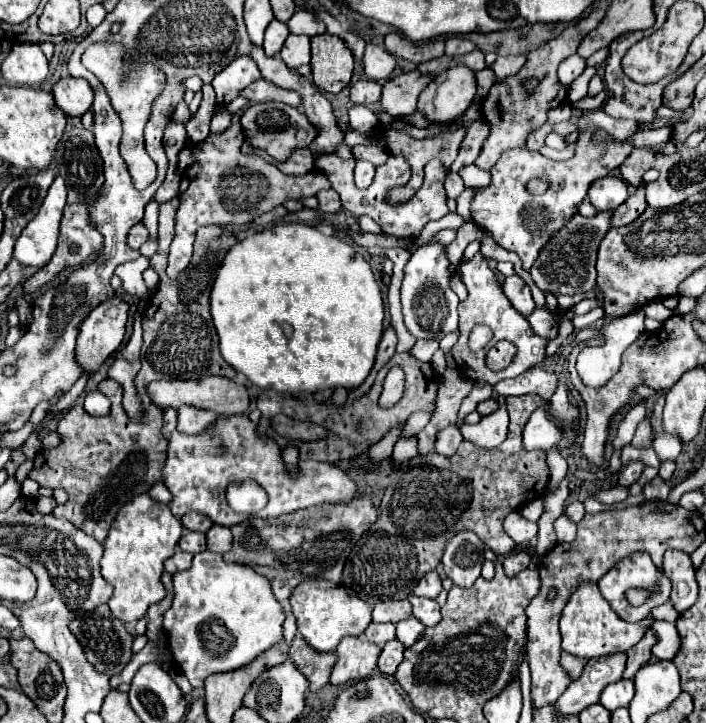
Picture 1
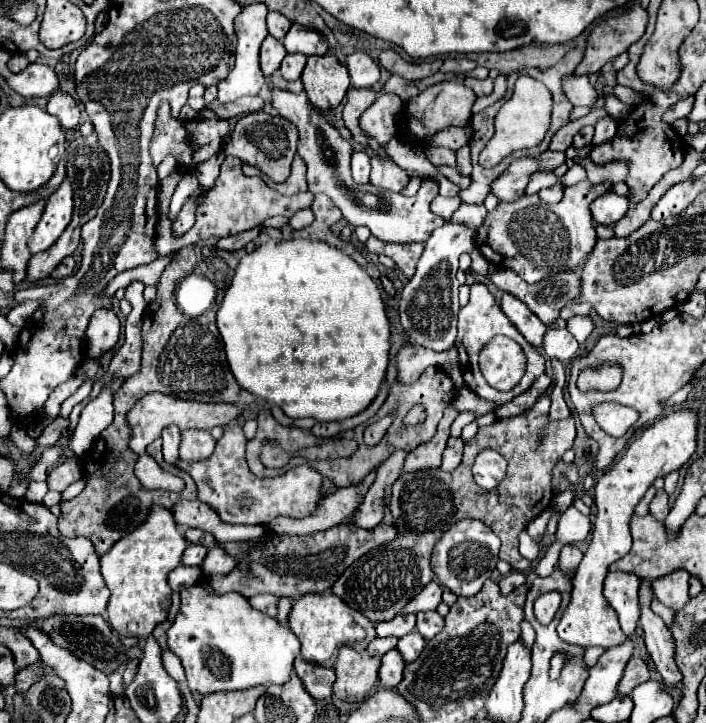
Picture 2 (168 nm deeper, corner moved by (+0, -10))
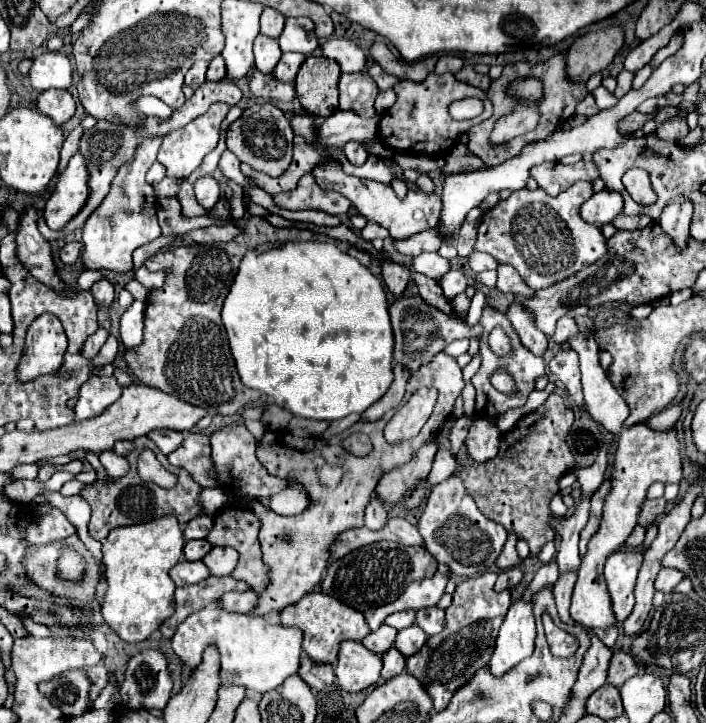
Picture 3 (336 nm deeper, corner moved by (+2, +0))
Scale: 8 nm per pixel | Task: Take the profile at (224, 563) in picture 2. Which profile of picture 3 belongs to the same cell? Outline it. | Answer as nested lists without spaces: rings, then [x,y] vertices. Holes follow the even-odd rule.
[[[214,547],[202,561],[212,575],[216,577],[226,577],[234,571],[238,563],[238,553],[232,547]]]

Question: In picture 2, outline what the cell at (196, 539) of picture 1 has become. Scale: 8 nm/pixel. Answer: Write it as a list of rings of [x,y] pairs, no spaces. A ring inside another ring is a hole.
[[[188,545],[184,555],[182,555],[182,563],[184,565],[202,565],[204,557],[206,557],[206,547],[204,545]]]

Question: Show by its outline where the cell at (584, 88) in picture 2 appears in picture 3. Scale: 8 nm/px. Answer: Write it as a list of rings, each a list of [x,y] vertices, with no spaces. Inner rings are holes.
[[[602,85],[594,91],[594,97],[596,97],[596,105],[598,105],[600,109],[610,109],[612,105],[618,103],[618,99],[616,99],[612,93],[608,93]]]

